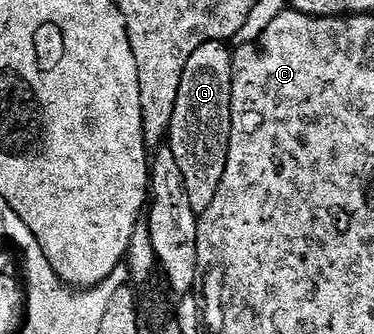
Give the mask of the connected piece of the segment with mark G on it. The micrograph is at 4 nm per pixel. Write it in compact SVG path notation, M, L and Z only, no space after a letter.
M206 43L189 57L189 65L181 73L177 109L173 109L169 146L173 157L177 157L177 165L181 165L185 189L189 189L189 201L198 216L213 205L229 157L232 52L225 48L223 43Z

